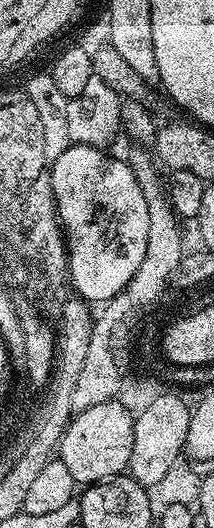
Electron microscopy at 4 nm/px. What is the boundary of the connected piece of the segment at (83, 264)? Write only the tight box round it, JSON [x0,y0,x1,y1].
[50,145,148,305]

